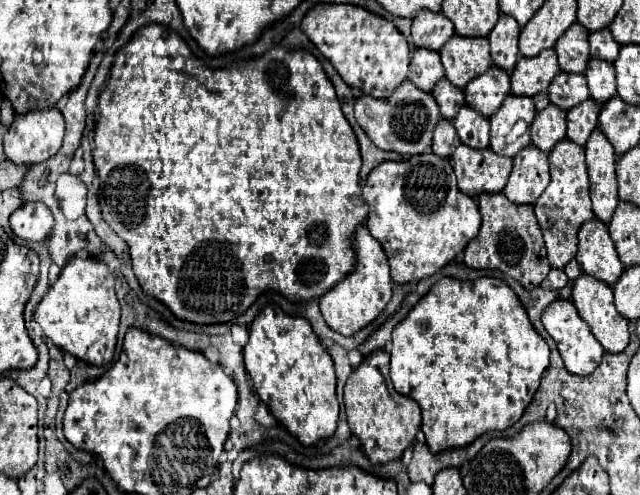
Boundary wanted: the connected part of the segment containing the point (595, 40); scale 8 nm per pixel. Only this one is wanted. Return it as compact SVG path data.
M608 28L590 34L590 54L592 54L592 58L602 58L602 60L614 62L618 58L618 52L620 52L620 44L614 40L614 36Z

